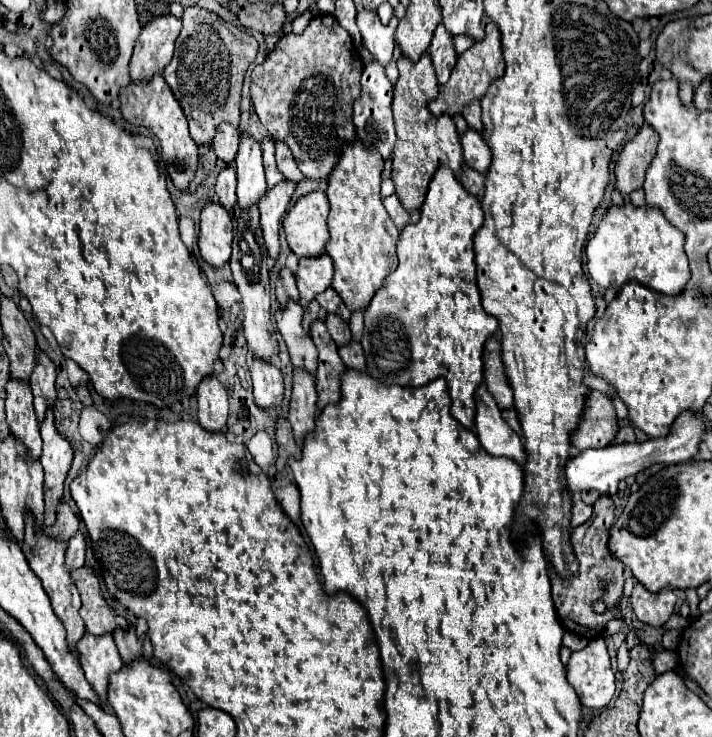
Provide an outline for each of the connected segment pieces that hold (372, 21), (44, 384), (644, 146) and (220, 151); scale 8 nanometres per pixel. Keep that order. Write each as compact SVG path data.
M359 10L357 12L357 26L361 30L363 44L367 46L367 50L373 54L373 58L381 66L387 66L393 58L397 22L391 22L389 26L383 26L375 12Z
M37 352L37 366L31 374L31 392L35 396L35 414L39 422L43 422L47 410L51 410L55 404L57 398L55 378L57 378L55 364L49 360L47 354Z
M643 124L637 136L623 146L615 168L617 190L623 196L629 196L631 192L643 186L645 172L651 166L651 160L655 158L657 142L659 136L655 134L655 130L651 130L649 124Z
M227 122L219 124L215 138L213 138L213 150L215 150L217 158L231 164L235 160L237 148L239 148L239 130Z

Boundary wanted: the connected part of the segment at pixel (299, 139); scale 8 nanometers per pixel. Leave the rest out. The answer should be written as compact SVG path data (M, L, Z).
M331 14L315 16L303 34L287 34L283 36L275 50L267 56L263 64L257 64L251 72L251 100L261 124L269 130L275 140L285 142L297 166L305 174L305 178L327 180L335 162L339 162L339 154L343 154L345 144L353 144L357 140L353 126L353 102L361 94L361 56L353 46L351 36Z

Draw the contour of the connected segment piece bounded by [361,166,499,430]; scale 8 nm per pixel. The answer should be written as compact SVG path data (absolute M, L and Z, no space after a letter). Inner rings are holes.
M439 168L429 184L429 192L427 198L421 206L421 220L417 224L407 224L401 230L399 236L399 246L397 246L397 254L399 254L399 266L393 274L387 276L385 284L381 290L377 290L377 294L373 296L367 312L365 312L365 334L361 340L361 346L365 350L365 358L367 358L367 374L373 376L375 380L387 384L387 386L423 386L427 384L427 380L435 380L439 376L443 376L447 380L447 392L451 396L451 414L465 426L465 428L473 428L475 422L475 390L483 384L483 346L487 342L487 338L491 334L495 334L499 330L499 320L491 314L487 314L481 306L481 296L479 296L479 288L477 288L477 274L475 274L475 254L473 254L473 236L477 234L477 230L483 226L483 210L481 204L475 196L467 194L467 190L461 186L461 182L453 176L453 172L449 168Z

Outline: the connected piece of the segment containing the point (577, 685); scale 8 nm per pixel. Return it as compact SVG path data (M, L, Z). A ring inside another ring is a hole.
M603 638L589 642L583 650L571 654L567 662L567 680L587 708L603 708L615 694L615 674Z

